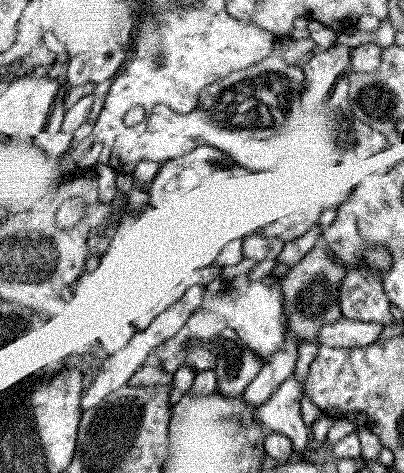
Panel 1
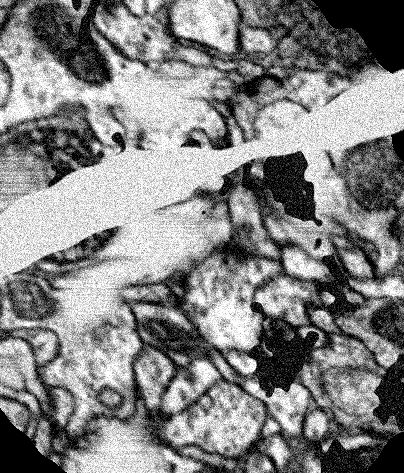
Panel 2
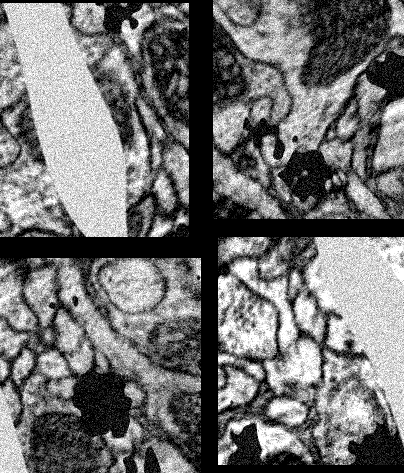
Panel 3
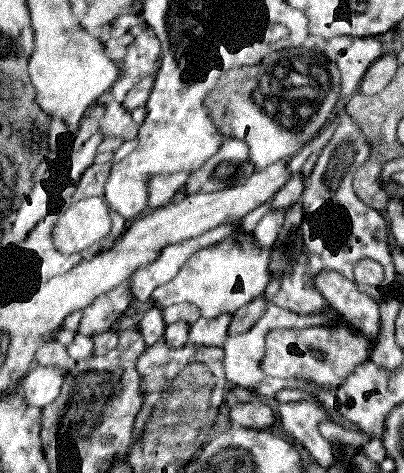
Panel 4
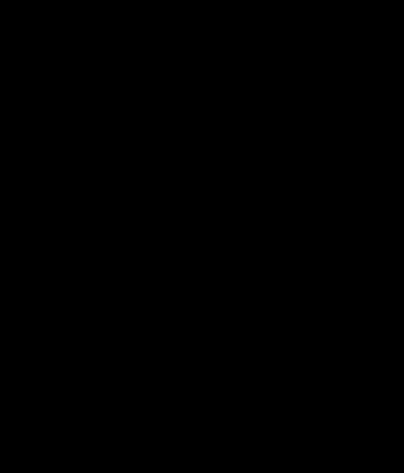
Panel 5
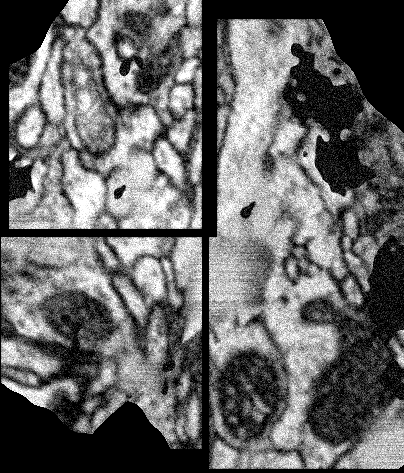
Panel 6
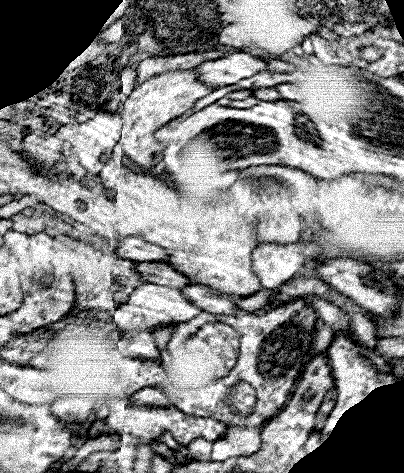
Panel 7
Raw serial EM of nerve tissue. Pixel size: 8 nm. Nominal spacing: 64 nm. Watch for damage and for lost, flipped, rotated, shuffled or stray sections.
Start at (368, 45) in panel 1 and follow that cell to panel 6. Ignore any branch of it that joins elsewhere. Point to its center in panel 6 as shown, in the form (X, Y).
(192, 422)

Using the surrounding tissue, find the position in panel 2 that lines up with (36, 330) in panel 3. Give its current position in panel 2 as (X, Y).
(285, 270)

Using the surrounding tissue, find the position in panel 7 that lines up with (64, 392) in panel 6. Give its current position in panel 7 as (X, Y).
(351, 363)

